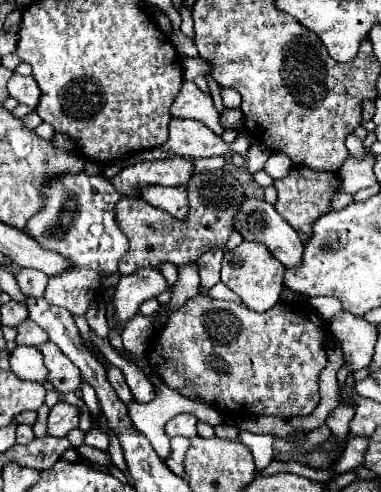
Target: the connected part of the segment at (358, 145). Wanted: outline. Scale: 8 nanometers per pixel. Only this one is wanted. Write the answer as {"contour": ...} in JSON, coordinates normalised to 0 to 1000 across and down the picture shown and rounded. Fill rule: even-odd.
{"contour":[[[929,270],[913,274],[908,299],[913,299],[913,307],[919,307],[919,315],[924,315],[929,323],[950,323],[950,315],[955,315],[955,295],[950,295],[950,287],[945,287]]]}

